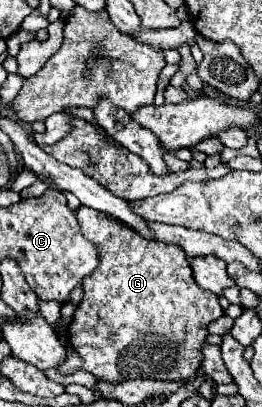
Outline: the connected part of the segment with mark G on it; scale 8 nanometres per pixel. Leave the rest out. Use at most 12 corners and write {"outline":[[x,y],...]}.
{"outline":[[79,207],[97,379],[187,381],[223,315],[185,251]]}

